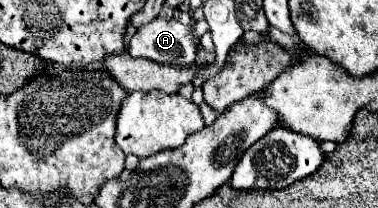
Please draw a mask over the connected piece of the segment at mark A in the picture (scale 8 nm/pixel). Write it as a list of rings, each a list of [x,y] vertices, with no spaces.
[[[154,18],[150,24],[136,30],[136,34],[130,40],[130,56],[134,58],[148,58],[162,64],[172,66],[192,66],[196,58],[196,48],[201,36],[209,32],[209,26],[203,18],[194,25],[185,26],[178,20],[166,20],[166,18]]]

